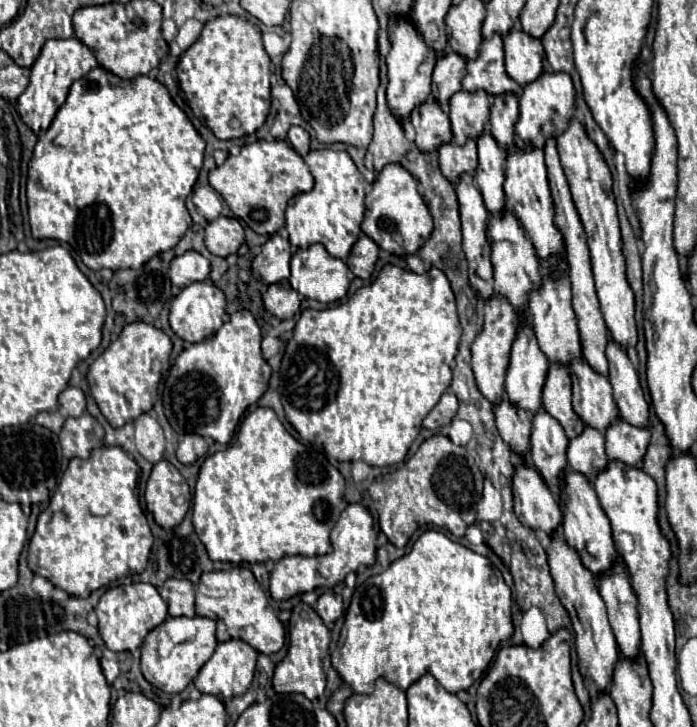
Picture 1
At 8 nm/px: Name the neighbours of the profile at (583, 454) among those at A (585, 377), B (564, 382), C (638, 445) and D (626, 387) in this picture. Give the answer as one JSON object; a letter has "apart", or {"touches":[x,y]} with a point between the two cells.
{"A":{"touches":[595,428]},"B":{"touches":[578,433]},"C":{"touches":[605,448]},"D":"apart"}

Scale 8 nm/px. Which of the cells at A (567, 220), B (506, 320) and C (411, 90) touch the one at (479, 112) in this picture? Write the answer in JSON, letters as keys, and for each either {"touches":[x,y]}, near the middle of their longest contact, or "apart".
{"A":"apart","B":"apart","C":"apart"}

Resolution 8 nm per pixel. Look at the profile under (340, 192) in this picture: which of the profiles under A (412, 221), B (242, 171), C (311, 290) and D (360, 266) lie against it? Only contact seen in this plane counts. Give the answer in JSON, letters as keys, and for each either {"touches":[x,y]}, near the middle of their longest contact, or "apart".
{"A":{"touches":[364,209]},"B":{"touches":[299,192]},"C":{"touches":[324,248]},"D":{"touches":[352,247]}}

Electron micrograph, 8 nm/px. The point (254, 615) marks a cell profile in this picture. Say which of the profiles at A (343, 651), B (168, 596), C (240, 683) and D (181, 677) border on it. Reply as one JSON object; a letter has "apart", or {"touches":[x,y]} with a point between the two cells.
{"A":"apart","B":{"touches":[194,601]},"C":{"touches":[244,642]},"D":{"touches":[213,621]}}

